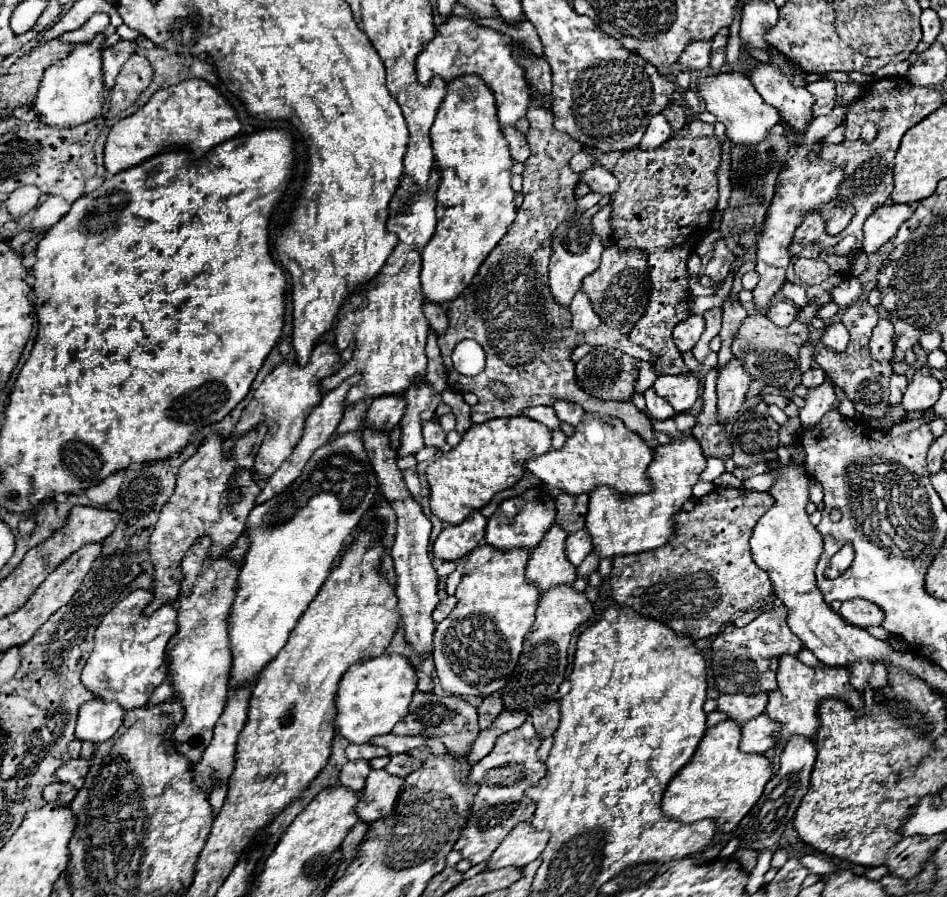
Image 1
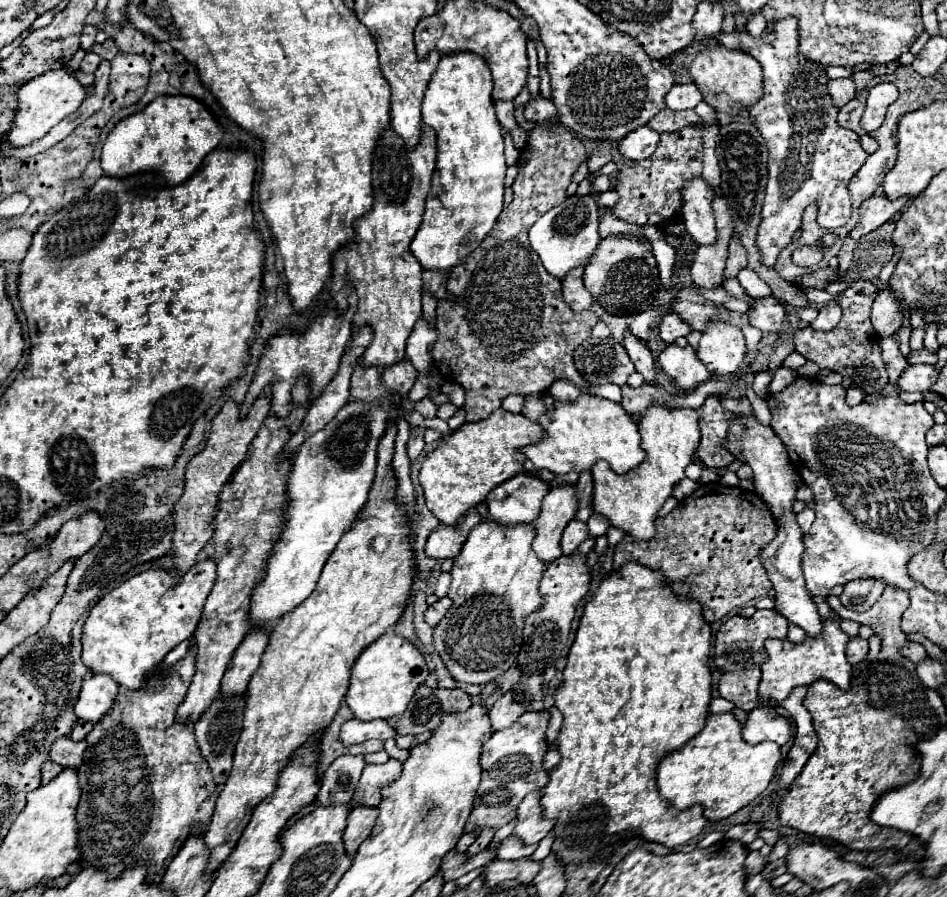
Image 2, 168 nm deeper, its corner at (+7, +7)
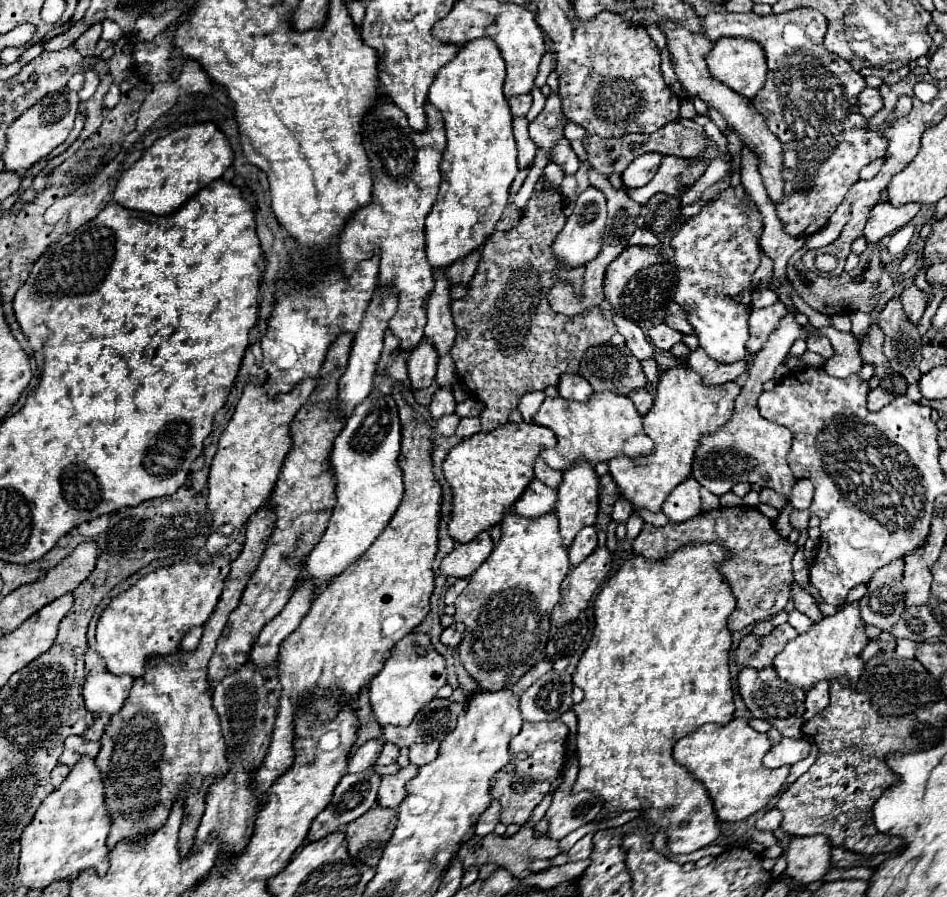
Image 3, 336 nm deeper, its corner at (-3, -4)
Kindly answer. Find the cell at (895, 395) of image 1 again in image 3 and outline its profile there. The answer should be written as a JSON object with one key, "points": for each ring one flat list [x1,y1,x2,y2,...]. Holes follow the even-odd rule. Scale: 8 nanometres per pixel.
{"points":[[892,298,878,316,878,324,884,332,884,354,890,360,894,372,902,374,908,384,920,380,920,340,916,324,910,324,906,312,902,312,900,298]]}

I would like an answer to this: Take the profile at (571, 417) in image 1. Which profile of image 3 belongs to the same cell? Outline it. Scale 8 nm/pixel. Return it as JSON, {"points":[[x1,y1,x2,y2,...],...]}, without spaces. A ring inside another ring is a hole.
{"points":[[566,374,566,376,562,376,562,380,558,382,558,390,560,390,562,398,578,400,578,402,588,400,594,394,594,390,590,388,588,380,582,378,580,374]]}

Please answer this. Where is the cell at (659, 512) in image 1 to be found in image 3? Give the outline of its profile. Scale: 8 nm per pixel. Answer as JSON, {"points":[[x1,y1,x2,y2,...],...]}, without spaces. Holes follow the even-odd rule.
{"points":[[688,366,664,370,656,384,654,404,644,416,644,428,654,442,652,454,640,460,626,460,622,456,610,460,610,474,620,488,620,494,628,498,632,506,644,506,650,512,658,512,670,492,690,476,694,450,700,438,728,422,738,392,740,386,736,382,720,384,718,388,702,384,702,378]]}

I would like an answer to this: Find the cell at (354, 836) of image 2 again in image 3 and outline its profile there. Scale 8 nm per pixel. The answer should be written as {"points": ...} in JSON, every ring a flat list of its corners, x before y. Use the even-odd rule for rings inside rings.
{"points":[[374,806,370,812,362,814,358,820,350,822,346,826,346,838,348,838,348,852,356,860,360,860,366,866,376,866,382,858,384,846,388,844,396,816,398,812,394,808,382,808]]}

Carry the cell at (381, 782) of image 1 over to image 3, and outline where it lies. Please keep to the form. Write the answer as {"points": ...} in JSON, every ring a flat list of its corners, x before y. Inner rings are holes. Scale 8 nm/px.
{"points":[[408,764,406,768,400,768,396,774,392,776,384,776,380,790,378,790,378,806,384,808,398,808,398,804,404,800,406,796,406,782,410,778,414,778,418,772,418,768,414,764]]}

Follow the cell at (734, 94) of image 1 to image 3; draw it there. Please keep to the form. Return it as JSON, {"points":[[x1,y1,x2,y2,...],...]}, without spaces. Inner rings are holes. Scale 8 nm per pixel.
{"points":[[746,38,716,40,714,48,706,54,706,66,708,66,708,72,716,80,720,80,734,92,748,96,748,98,754,98,756,92,766,82,766,56,764,56,760,44,754,44,754,40,746,40]]}

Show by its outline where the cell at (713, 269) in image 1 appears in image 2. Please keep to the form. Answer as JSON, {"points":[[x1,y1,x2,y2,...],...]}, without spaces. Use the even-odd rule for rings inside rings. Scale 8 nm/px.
{"points":[[696,177,694,181,686,183,682,189,684,197,684,207,682,207,682,217,686,231,700,243,700,245,710,245,716,241,716,227,714,227,714,215,710,209,712,201,712,189,704,183,702,177]]}

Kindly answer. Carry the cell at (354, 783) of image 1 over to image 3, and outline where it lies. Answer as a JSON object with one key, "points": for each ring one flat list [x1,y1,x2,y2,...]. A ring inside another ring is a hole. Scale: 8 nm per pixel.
{"points":[[370,768,358,774,346,774,332,796,332,802,314,818,308,832,308,842,316,842,326,834,332,834,376,804,380,776]]}

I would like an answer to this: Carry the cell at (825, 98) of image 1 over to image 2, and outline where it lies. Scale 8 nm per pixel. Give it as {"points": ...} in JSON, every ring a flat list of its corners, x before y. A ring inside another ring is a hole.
{"points":[[830,79,828,95,836,107,844,107,852,97,856,97,856,85,852,79]]}

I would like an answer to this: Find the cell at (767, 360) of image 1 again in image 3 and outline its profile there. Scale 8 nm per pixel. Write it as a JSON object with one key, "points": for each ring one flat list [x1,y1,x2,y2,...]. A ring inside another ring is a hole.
{"points":[[670,302,670,304,668,304,666,314,664,314,664,322,666,322,670,328,682,332,682,334,694,334,694,328,690,326,690,322,688,322,688,318,686,318,686,312,684,312,676,302]]}

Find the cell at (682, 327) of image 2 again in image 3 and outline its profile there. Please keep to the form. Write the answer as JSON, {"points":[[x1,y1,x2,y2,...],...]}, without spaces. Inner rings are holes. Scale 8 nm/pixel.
{"points":[[658,324,658,326,652,326,648,330,648,336,652,340,652,344,660,350,670,350,676,342,682,342,682,334,678,330,672,330,668,328,666,324]]}

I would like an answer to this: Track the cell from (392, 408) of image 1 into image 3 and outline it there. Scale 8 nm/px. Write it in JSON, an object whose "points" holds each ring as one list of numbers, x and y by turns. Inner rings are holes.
{"points":[[422,340,414,352,408,356,408,376,412,380,412,388,428,388,434,382,438,366,438,352,434,352,434,344,430,340]]}

